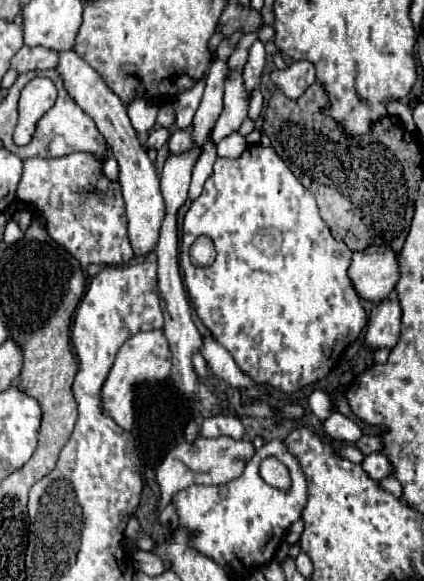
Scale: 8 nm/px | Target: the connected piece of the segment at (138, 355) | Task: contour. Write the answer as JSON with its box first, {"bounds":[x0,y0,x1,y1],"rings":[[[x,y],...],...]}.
{"bounds":[102,331,172,429],"rings":[[[146,331],[146,333],[138,333],[132,335],[118,351],[116,361],[110,369],[110,375],[104,383],[102,389],[102,401],[104,401],[104,411],[122,427],[122,429],[132,429],[134,425],[134,397],[136,397],[136,387],[144,381],[152,381],[160,383],[164,379],[168,379],[170,375],[170,367],[172,367],[172,353],[166,347],[166,337],[164,333],[158,331]]]}

